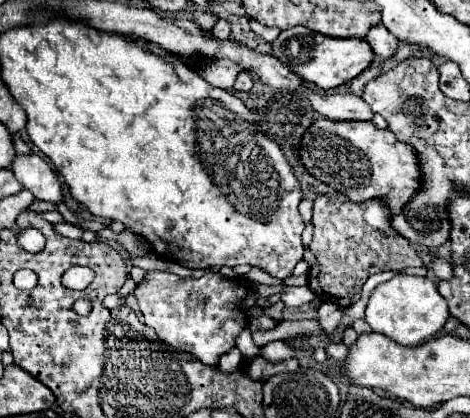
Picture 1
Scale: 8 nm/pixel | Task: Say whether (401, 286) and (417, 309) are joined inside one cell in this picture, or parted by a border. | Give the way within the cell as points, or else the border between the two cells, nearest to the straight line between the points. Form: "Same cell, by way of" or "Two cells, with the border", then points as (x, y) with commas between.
Same cell, by way of (413, 296)

